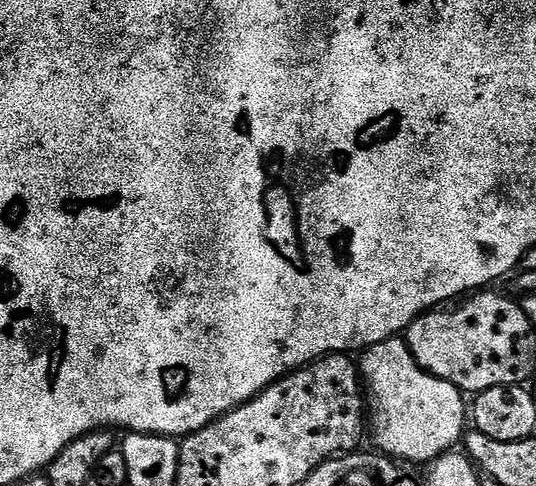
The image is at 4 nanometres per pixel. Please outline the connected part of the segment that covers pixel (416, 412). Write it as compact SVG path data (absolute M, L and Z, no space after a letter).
M403 337L387 338L369 346L359 355L358 373L366 391L370 438L372 434L379 453L404 464L432 464L463 439L466 433L465 395L454 384L426 373L412 359Z

